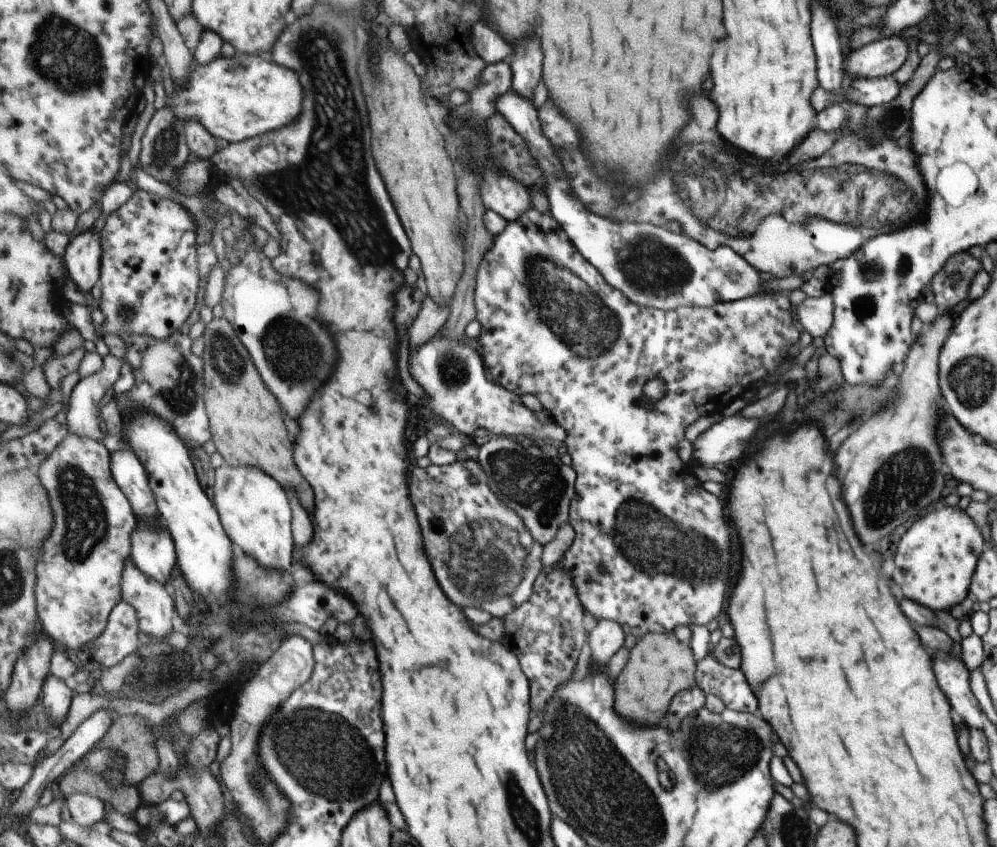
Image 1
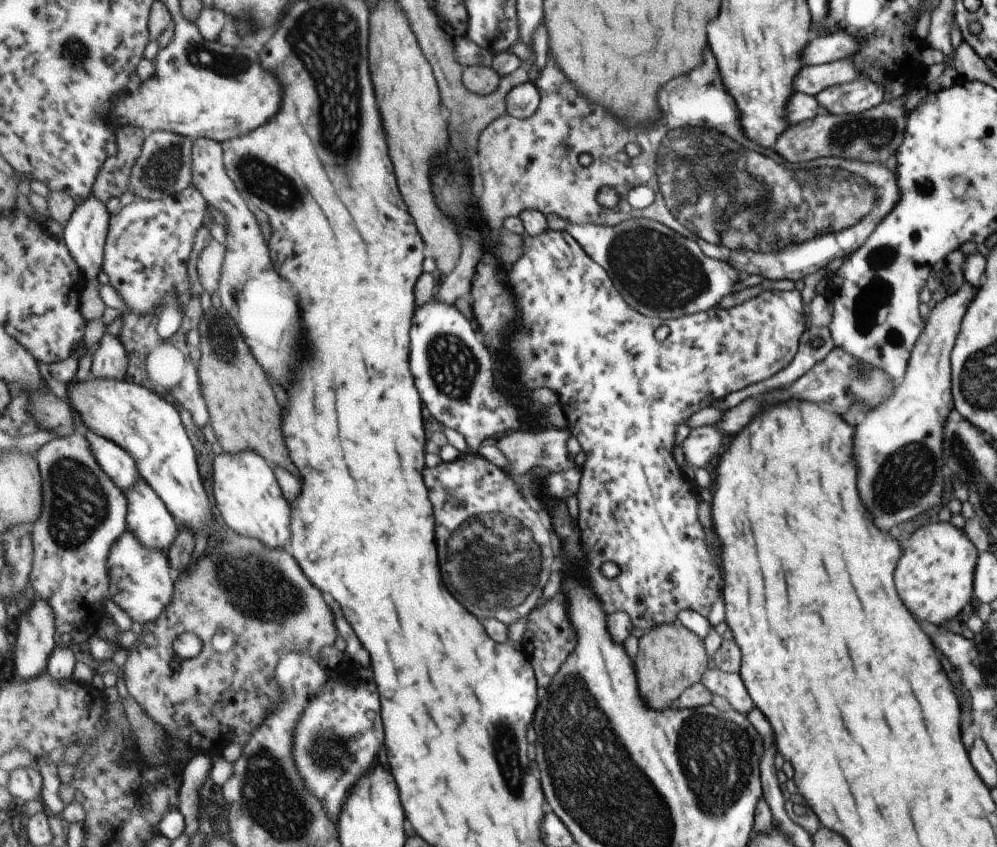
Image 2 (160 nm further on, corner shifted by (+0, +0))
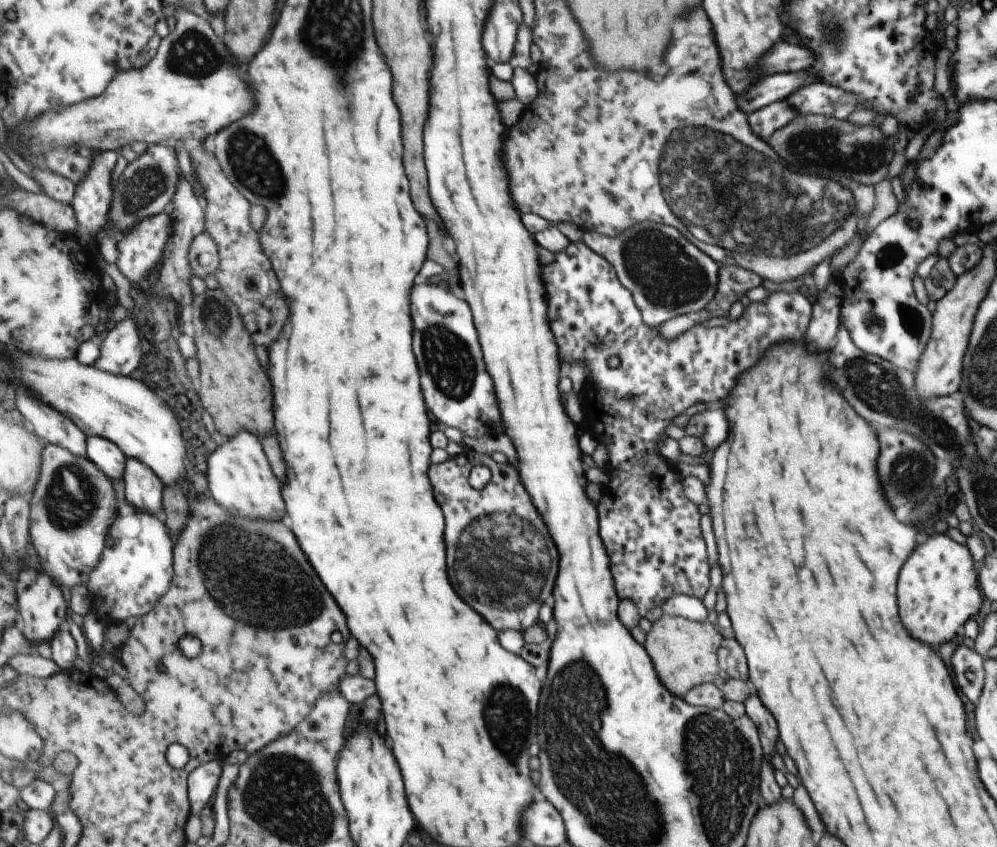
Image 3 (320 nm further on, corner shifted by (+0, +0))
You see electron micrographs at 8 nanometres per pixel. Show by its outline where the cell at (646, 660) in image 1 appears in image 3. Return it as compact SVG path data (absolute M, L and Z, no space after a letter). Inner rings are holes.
M663 613L660 619L652 622L645 646L661 684L682 698L702 683L714 684L714 679L721 673L717 653L722 642L717 628L707 620L693 621Z

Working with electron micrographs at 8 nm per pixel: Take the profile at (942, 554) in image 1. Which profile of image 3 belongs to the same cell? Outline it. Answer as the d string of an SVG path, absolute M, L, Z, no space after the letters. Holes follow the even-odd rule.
M946 535L926 536L923 544L905 560L897 578L897 608L907 634L931 646L951 640L957 628L961 628L981 606L981 594L975 580L978 580L978 574L975 574L973 559L966 546L955 544Z

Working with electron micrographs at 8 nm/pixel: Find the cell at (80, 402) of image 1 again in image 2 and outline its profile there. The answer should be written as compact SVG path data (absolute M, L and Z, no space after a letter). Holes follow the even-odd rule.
M105 333L92 352L91 377L93 379L125 379L129 355L120 335Z

